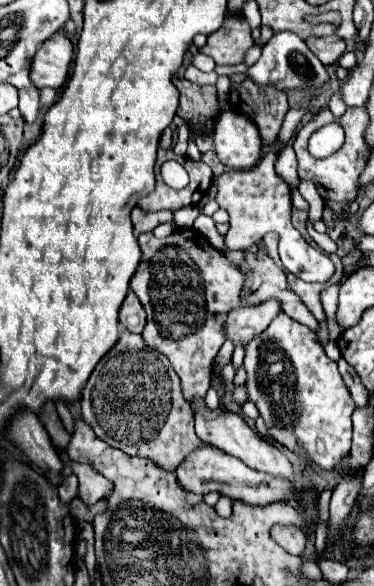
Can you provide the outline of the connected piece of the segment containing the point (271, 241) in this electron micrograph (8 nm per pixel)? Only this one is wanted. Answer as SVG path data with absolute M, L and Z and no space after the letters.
M267 234L267 236L263 238L263 246L265 246L267 254L273 258L273 262L281 268L281 260L279 260L279 254L277 254L277 240L279 240L277 234Z

